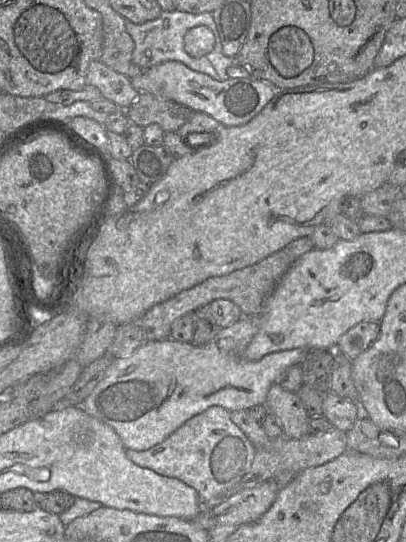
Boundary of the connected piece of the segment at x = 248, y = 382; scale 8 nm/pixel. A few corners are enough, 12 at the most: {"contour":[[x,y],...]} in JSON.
{"contour":[[147,341],[82,408],[127,450],[211,407],[265,404],[299,348],[250,361],[216,342]]}

